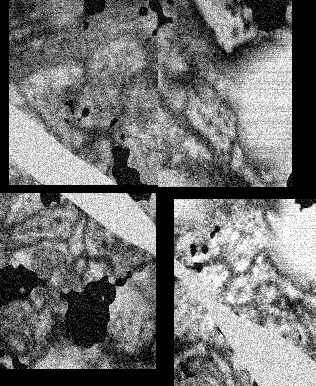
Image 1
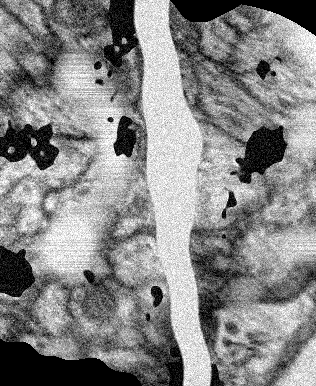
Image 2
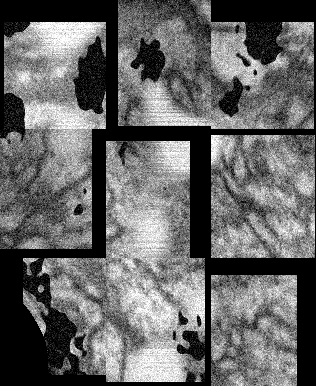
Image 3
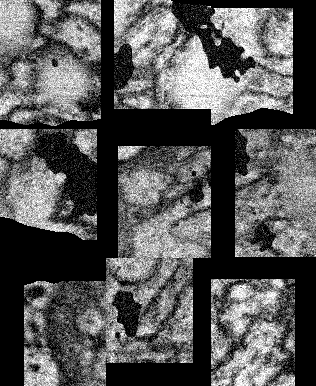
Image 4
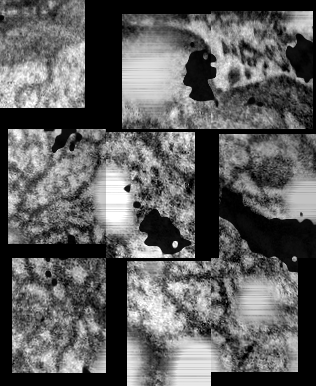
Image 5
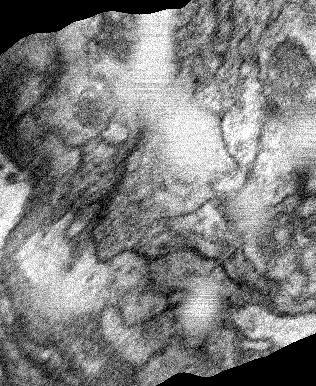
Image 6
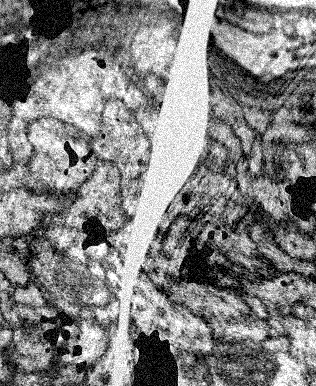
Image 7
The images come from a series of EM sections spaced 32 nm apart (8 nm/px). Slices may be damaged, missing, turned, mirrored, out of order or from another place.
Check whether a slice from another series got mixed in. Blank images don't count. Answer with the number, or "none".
none

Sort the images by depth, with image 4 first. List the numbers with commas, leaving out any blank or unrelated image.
4, 7, 3, 6, 5, 2, 1

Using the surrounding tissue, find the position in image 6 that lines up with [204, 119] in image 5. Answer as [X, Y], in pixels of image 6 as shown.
[72, 199]

